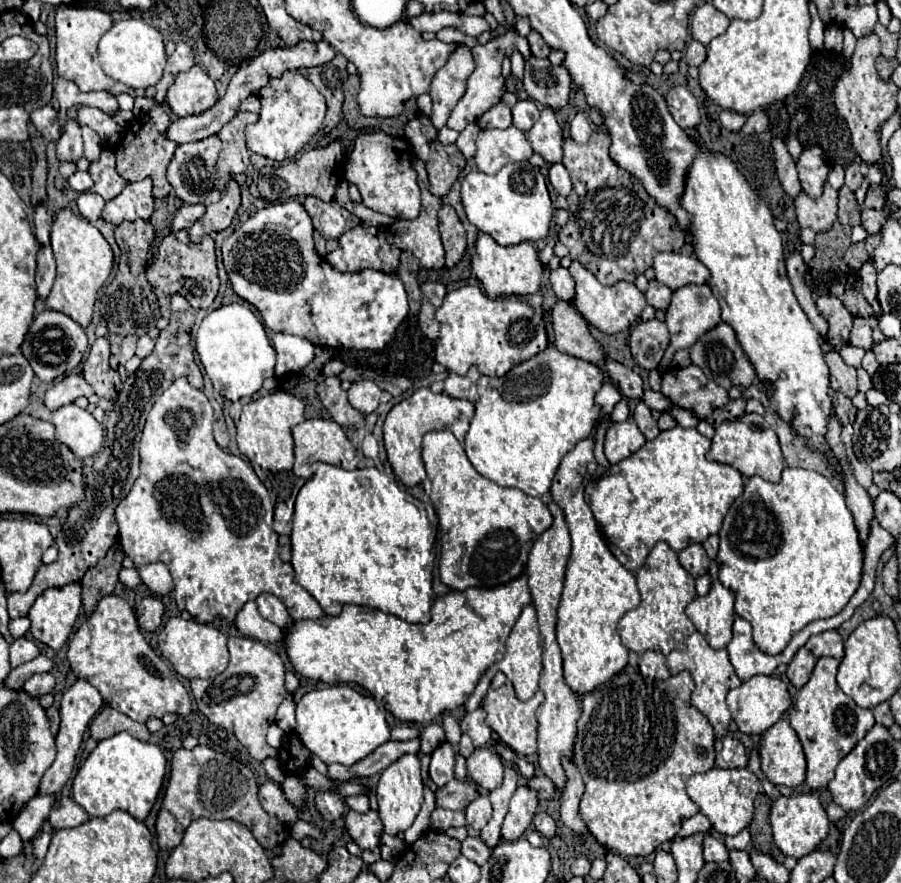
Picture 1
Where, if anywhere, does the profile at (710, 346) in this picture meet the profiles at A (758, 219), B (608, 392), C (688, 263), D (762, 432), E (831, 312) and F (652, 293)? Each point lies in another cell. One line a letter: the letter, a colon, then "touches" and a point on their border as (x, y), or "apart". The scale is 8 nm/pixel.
A: touches (741, 347)
B: apart
C: apart
D: apart
E: apart
F: apart

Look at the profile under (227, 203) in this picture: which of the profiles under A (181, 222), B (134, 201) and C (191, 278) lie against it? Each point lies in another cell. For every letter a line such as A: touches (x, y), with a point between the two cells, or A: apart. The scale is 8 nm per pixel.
A: touches (199, 218)
B: apart
C: touches (201, 238)

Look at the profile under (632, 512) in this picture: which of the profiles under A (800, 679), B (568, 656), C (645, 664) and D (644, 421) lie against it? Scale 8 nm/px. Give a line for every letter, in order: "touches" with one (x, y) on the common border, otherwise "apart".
A: apart
B: touches (593, 514)
C: apart
D: touches (654, 437)

